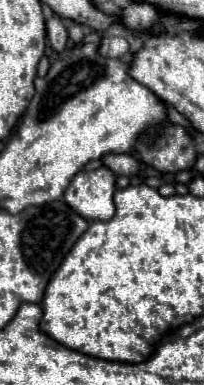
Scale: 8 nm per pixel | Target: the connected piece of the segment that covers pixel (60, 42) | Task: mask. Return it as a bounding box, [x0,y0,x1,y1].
[46,17,68,53]

